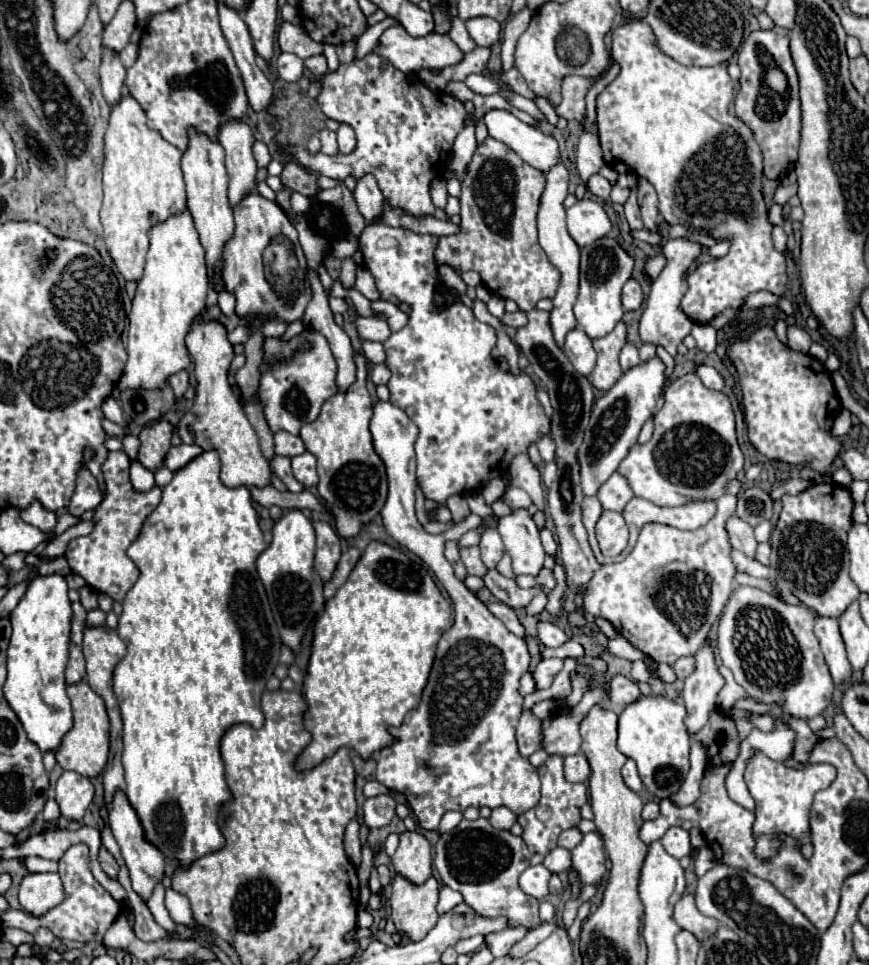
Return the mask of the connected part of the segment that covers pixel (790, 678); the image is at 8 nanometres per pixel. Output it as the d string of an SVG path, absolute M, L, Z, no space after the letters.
M739 585L733 591L719 621L717 651L751 699L777 701L789 715L801 719L821 715L829 705L835 683L813 635L813 617L815 613L805 605L783 603L761 589Z

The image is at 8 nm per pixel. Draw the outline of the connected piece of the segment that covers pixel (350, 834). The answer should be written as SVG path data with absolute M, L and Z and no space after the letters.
M353 819L349 825L347 825L347 831L345 831L345 853L349 857L349 861L359 867L361 865L361 841L359 841L359 823L357 819Z

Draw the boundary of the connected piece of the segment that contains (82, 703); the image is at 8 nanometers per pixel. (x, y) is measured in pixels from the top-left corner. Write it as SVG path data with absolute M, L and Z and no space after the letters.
M79 681L75 685L67 685L67 695L73 705L75 725L63 737L61 747L55 751L57 763L63 769L77 771L85 777L95 777L103 771L103 767L107 763L107 753L109 753L109 717L105 711L105 703L85 681Z

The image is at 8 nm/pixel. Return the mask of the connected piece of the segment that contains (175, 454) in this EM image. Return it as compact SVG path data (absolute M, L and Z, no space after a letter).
M181 443L181 445L177 445L177 447L171 445L169 451L167 451L167 457L165 457L163 465L169 467L171 471L177 471L177 469L181 469L183 465L187 465L193 457L197 457L201 451L203 451L203 449L201 449L199 445L185 445L185 443Z

